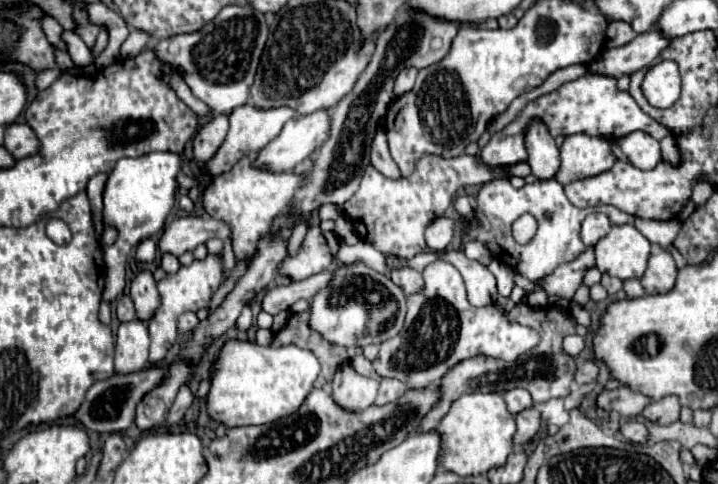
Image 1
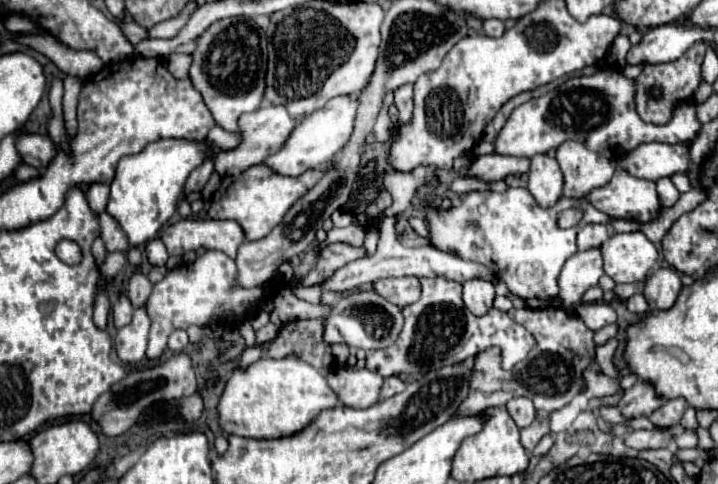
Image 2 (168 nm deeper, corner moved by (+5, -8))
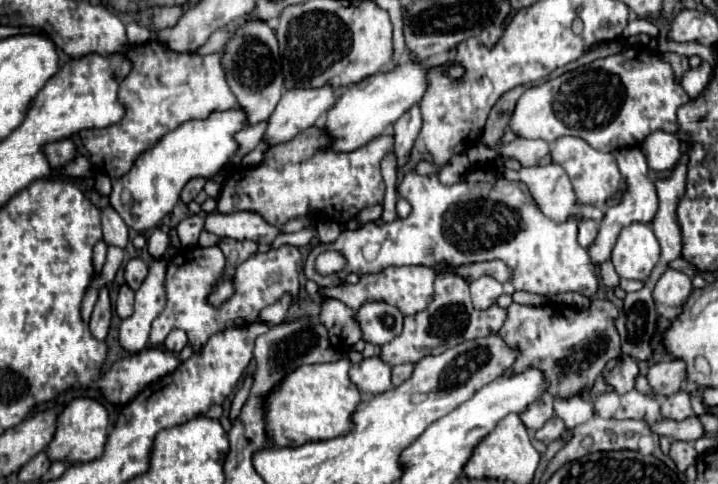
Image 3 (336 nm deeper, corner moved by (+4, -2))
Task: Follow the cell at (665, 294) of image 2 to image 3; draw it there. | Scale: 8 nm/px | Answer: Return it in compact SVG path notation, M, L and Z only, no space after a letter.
M671 268L665 270L653 290L657 312L667 320L673 320L683 310L683 304L691 294L691 290L693 290L691 278L685 272L671 270Z

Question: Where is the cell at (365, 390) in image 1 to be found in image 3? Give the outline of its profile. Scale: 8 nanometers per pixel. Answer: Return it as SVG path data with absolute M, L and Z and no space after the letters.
M379 356L365 358L363 362L351 366L349 378L359 392L381 394L391 388L391 366L383 364Z

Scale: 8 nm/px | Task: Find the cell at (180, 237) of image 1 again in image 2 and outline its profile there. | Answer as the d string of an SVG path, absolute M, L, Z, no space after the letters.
M180 220L176 224L170 224L162 234L160 234L162 242L166 244L168 254L176 254L182 256L188 250L198 250L200 246L204 246L206 250L220 250L224 254L228 254L230 258L236 258L236 250L238 246L246 240L244 230L240 228L238 222L234 220Z

